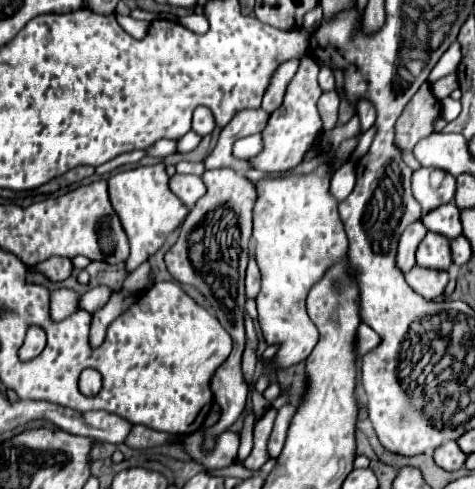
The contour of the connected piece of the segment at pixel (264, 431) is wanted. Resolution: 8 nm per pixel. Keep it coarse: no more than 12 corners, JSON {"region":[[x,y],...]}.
{"region":[[269,409],[257,419],[253,431],[253,453],[241,463],[257,471],[267,457],[267,441],[277,411]]}

